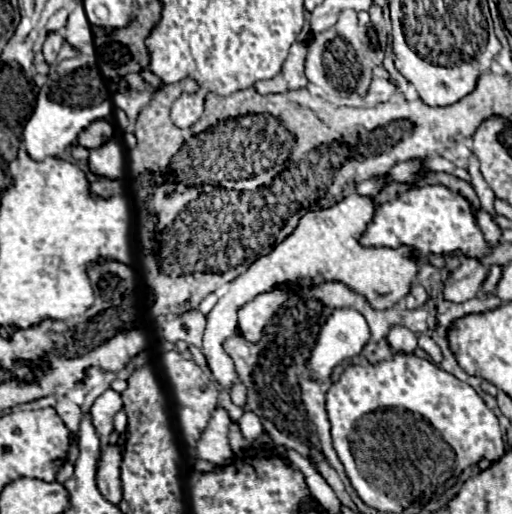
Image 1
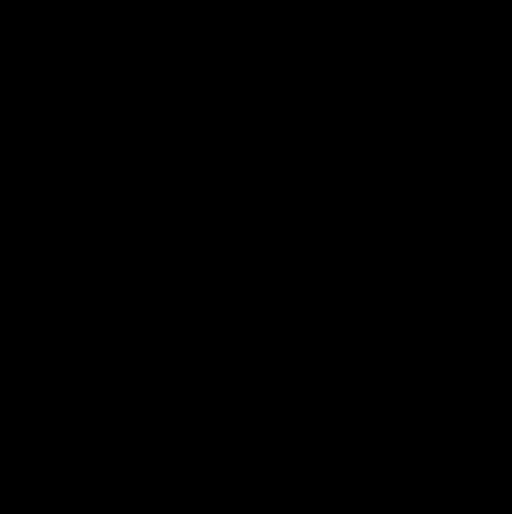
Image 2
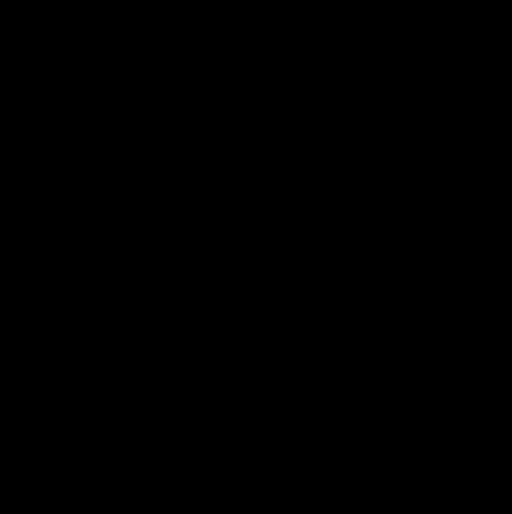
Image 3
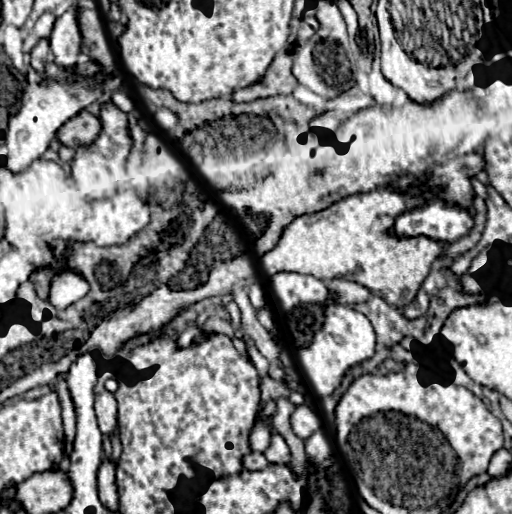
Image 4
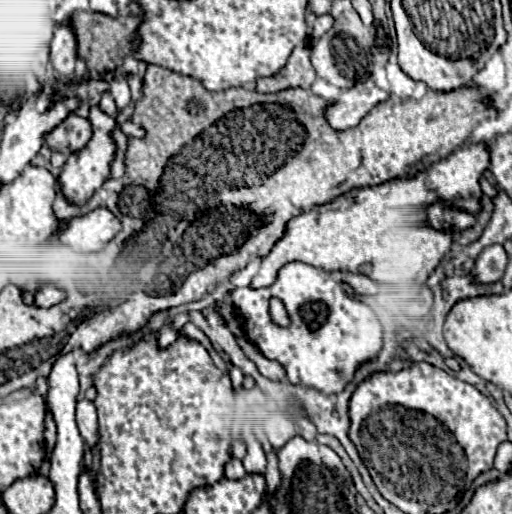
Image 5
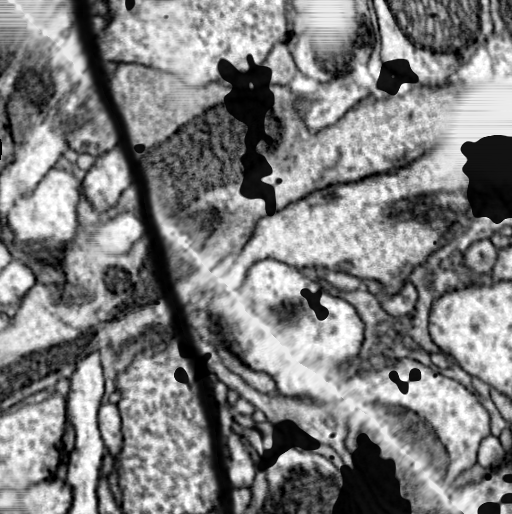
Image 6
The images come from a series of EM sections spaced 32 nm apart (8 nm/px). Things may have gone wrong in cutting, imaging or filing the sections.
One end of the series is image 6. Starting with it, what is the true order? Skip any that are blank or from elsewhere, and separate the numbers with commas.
6, 5, 4, 1

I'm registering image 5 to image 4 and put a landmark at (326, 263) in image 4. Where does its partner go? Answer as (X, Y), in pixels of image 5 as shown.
(335, 256)

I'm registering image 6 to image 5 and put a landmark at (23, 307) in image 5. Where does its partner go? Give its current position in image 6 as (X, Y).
(51, 309)

